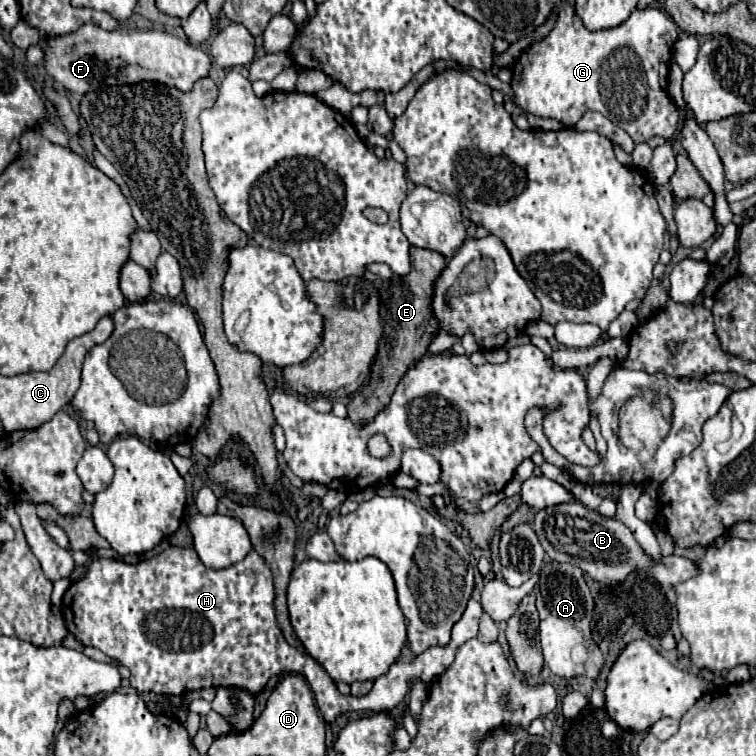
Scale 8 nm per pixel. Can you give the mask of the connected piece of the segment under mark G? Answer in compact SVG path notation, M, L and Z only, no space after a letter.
M562 2L554 8L558 14L556 26L548 38L532 44L512 68L510 85L516 98L514 102L534 116L556 118L564 126L574 126L586 110L596 110L604 114L610 122L620 126L638 142L648 142L654 136L670 140L680 126L680 112L676 110L672 98L668 96L668 70L672 60L672 44L678 40L676 22L658 8L636 10L626 22L614 28L590 32L576 14L574 6Z

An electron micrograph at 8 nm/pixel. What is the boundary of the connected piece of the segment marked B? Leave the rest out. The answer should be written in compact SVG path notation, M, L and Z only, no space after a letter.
M578 500L536 512L532 528L536 530L544 550L548 552L548 556L552 560L576 564L582 572L596 578L602 586L614 586L614 584L624 582L624 578L634 568L646 570L662 586L676 586L678 582L684 582L684 580L700 574L698 564L684 556L672 554L672 556L662 558L662 562L658 562L658 564L652 562L644 554L644 550L640 548L640 544L636 542L632 532L622 522L618 522L616 518L604 518L598 512L588 510Z

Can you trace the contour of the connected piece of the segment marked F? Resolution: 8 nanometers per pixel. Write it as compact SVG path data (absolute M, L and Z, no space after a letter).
M20 20L10 32L14 46L26 50L36 44L44 50L44 68L58 86L68 92L86 94L100 88L102 84L134 84L142 80L154 80L168 86L176 86L182 92L192 90L194 82L210 76L210 56L200 48L180 40L178 36L160 32L160 30L114 30L106 32L98 26L84 24L76 32L56 38L42 38L36 28Z

